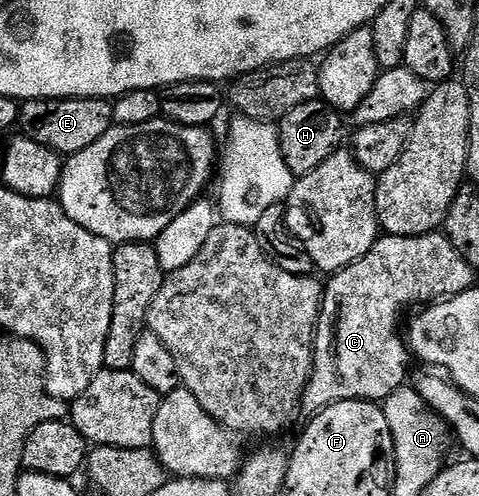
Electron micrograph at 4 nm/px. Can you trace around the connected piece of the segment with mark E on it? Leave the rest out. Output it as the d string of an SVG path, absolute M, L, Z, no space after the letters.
M29 99L20 106L18 130L33 141L70 157L105 137L115 123L115 108L105 99Z

